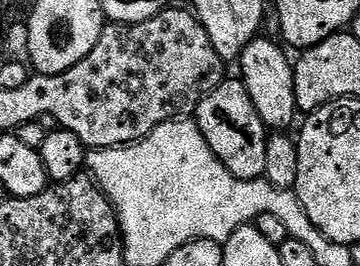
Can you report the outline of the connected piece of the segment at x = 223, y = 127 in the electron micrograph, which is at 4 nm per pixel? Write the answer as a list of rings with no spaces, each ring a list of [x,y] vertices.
[[[240,80],[220,82],[205,99],[197,105],[195,121],[203,140],[215,152],[215,156],[239,180],[255,180],[264,178],[267,168],[267,140],[269,134],[263,120],[259,120],[259,112],[255,112],[255,104],[251,104],[251,96],[245,83]]]

